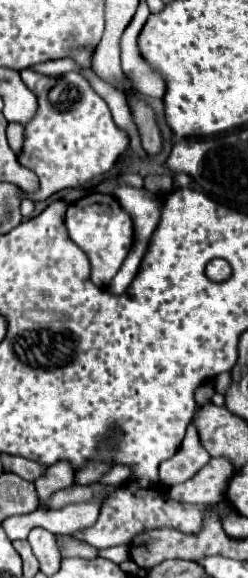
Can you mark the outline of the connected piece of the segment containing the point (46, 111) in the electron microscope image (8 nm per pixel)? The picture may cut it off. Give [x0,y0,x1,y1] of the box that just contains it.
[16,69,130,203]

